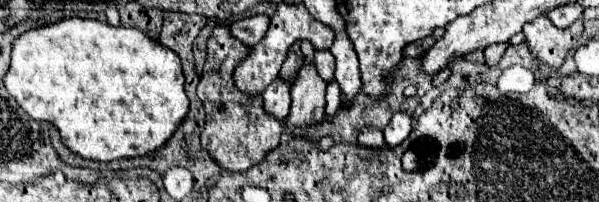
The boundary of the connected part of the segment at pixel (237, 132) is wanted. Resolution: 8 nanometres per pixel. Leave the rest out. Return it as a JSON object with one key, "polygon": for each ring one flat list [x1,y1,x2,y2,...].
{"polygon":[[207,43,207,61,197,85,197,95,207,113,205,129,201,131,201,147,221,169,231,173,243,173,263,163,267,153,279,145,283,133,283,123,265,113,261,97,249,97,233,85,233,69,247,53,249,49,243,43]]}

